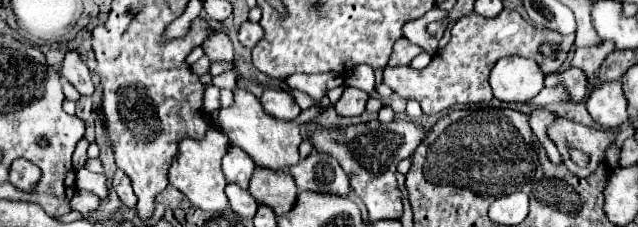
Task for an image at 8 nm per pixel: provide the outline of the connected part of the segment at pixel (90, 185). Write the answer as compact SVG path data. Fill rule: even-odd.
M80 168L80 170L76 172L76 186L78 186L80 190L94 192L94 194L100 196L100 198L106 198L106 196L108 196L104 174L94 174L94 172L88 172L86 168Z

